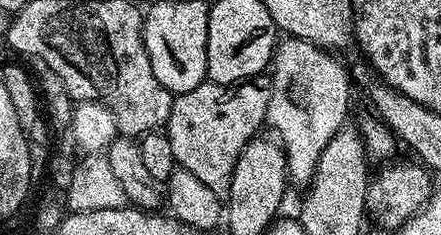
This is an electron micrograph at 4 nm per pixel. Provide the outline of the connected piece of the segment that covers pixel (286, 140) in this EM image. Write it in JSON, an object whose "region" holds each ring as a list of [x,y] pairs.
{"region":[[[292,37],[282,38],[273,52],[273,92],[267,105],[265,122],[270,128],[273,126],[272,134],[284,148],[288,178],[294,184],[308,185],[312,181],[327,141],[331,141],[331,137],[346,126],[349,75],[337,59],[340,58],[323,47]]]}

